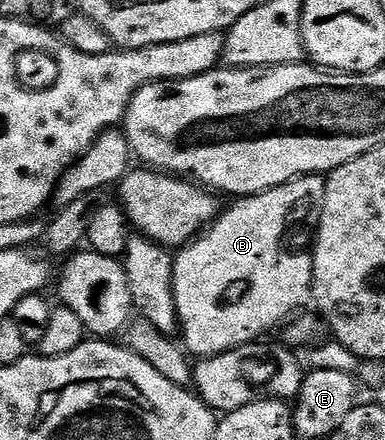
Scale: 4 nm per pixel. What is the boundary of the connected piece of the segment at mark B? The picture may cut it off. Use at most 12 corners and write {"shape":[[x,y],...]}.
{"shape":[[325,179],[233,201],[175,255],[182,345],[255,343],[309,301]]}

